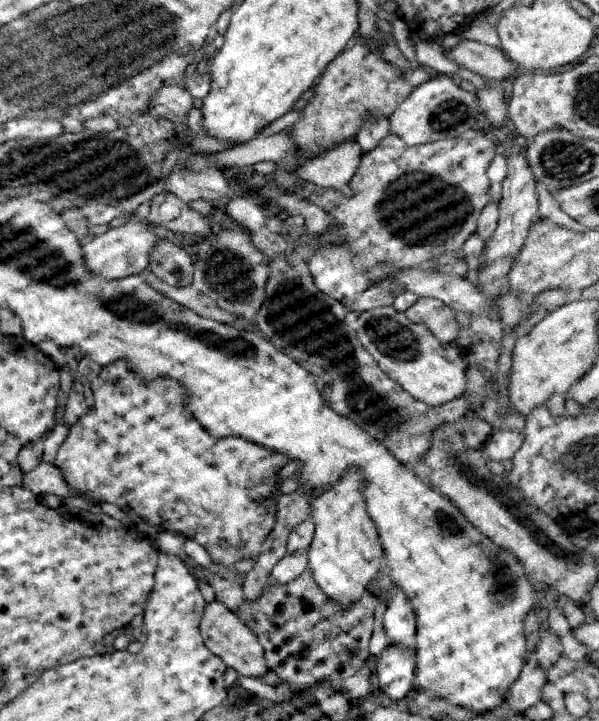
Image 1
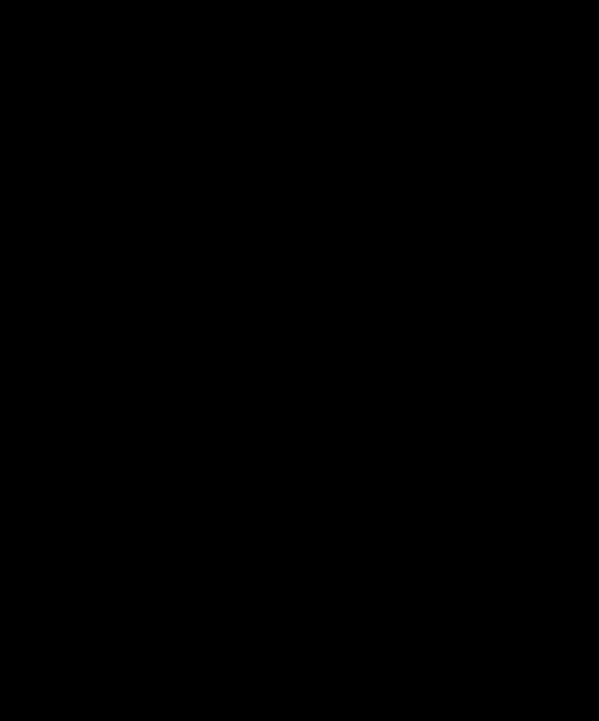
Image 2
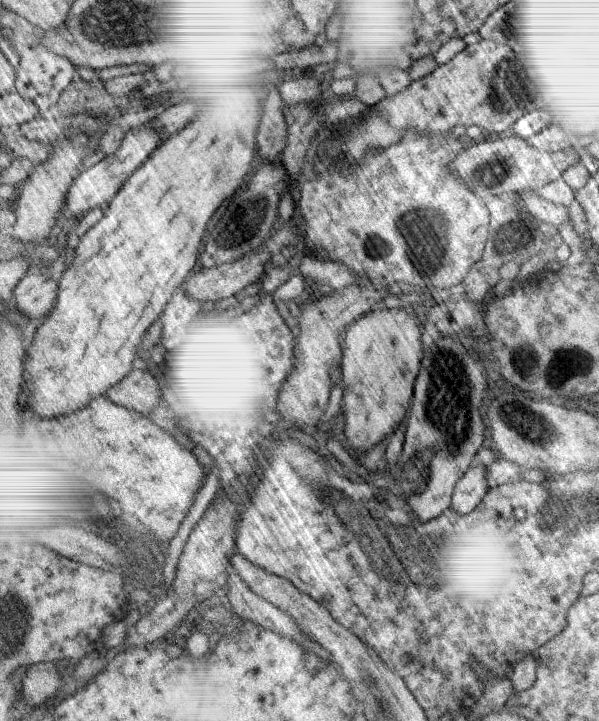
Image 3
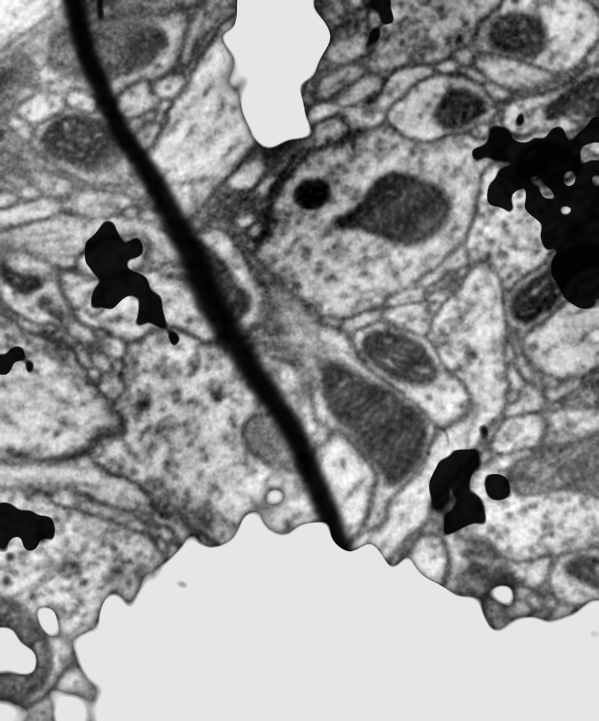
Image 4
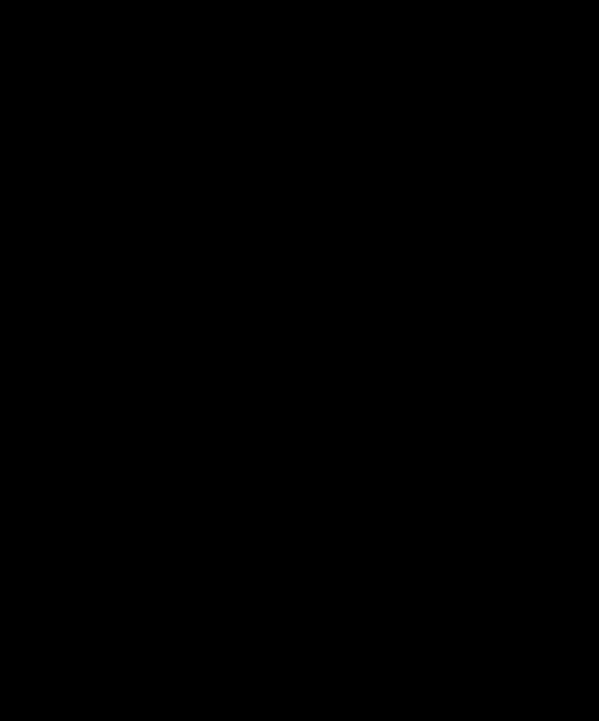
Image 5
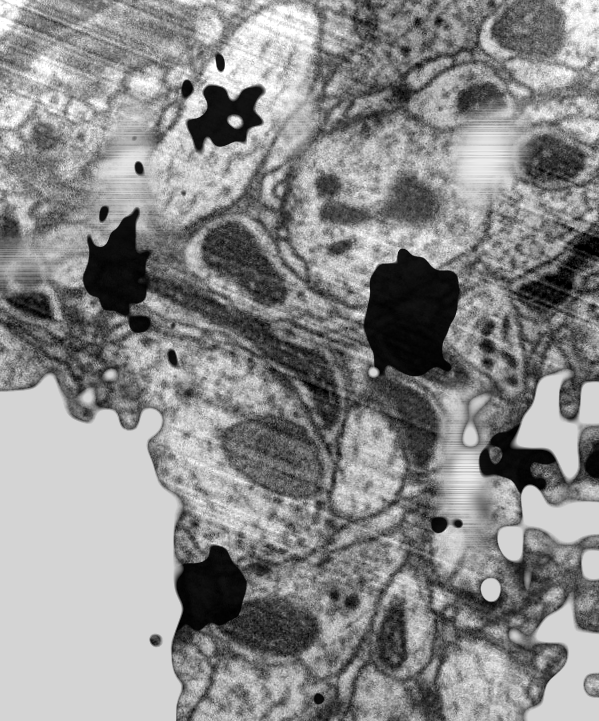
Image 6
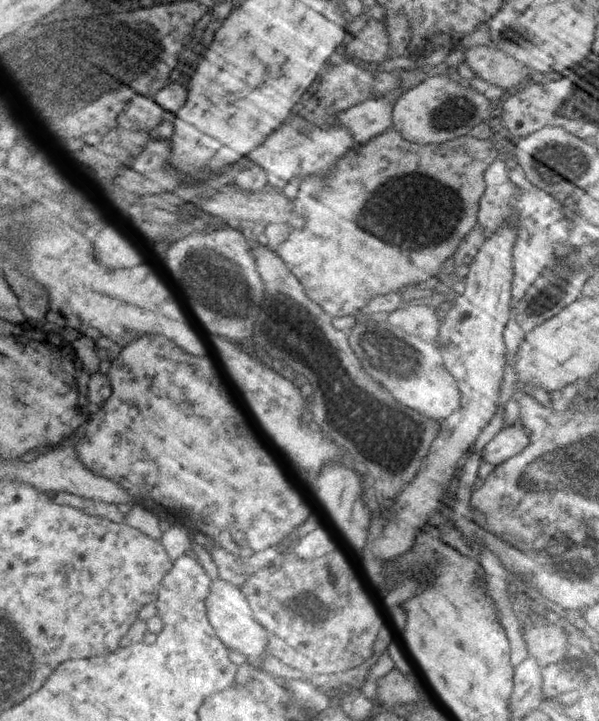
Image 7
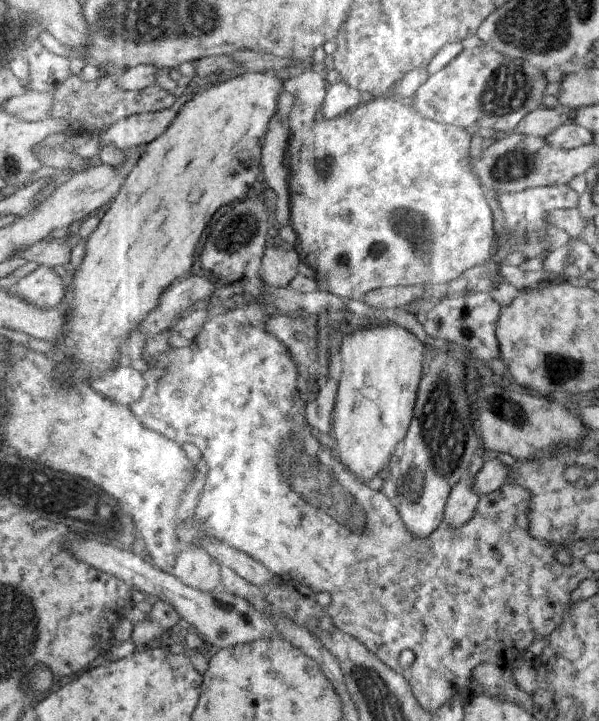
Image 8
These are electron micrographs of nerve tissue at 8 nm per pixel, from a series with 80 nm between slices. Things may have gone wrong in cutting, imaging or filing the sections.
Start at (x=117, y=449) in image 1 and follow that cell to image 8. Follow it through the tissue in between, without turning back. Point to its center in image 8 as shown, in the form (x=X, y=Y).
(x=480, y=594)

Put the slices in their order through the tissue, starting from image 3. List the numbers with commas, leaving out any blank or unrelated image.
3, 8, 6, 4, 7, 1

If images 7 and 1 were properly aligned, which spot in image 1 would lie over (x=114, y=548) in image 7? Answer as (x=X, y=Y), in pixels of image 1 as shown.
(x=103, y=556)

